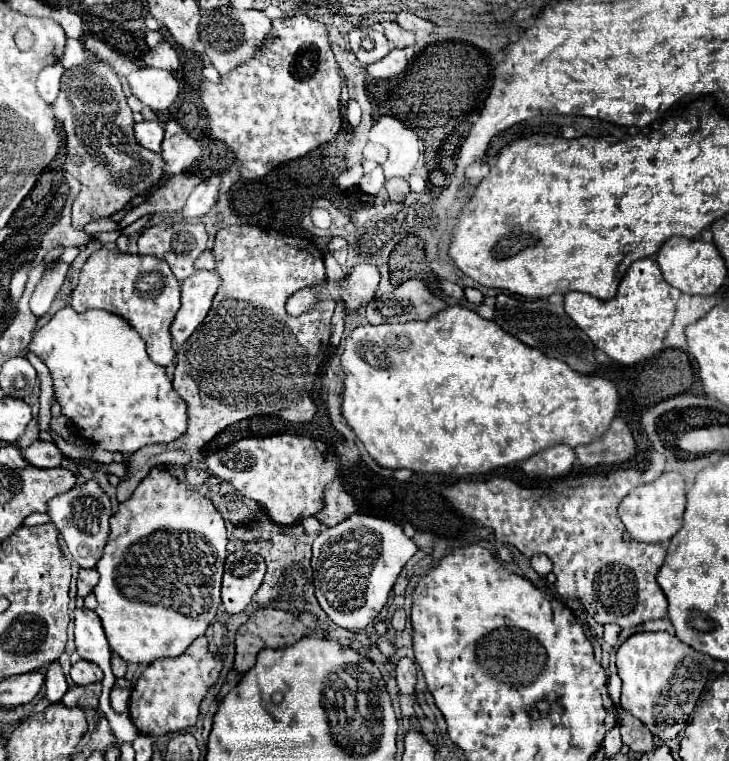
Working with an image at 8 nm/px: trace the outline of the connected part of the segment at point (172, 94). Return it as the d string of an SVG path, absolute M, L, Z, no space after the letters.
M144 67L128 75L132 95L138 97L152 111L166 111L180 93L180 83L172 73Z

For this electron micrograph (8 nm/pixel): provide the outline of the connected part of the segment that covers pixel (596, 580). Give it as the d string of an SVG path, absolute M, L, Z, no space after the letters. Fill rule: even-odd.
M654 453L650 459L644 461L644 467L640 469L638 463L630 463L628 467L616 469L614 473L606 475L578 475L578 477L564 477L558 481L552 481L542 487L530 487L522 489L512 479L502 475L492 475L488 479L460 478L450 484L442 492L454 509L468 517L482 521L482 525L490 527L494 531L494 537L498 543L514 545L520 553L526 557L534 557L538 553L544 553L554 563L554 575L556 575L556 591L562 597L578 599L586 607L586 611L600 623L608 625L614 623L620 629L638 627L644 621L650 619L662 619L666 617L666 595L656 583L656 573L660 571L666 547L664 545L648 545L648 543L636 543L624 539L624 525L616 515L618 503L638 485L644 485L648 481L654 481L664 473L664 455Z

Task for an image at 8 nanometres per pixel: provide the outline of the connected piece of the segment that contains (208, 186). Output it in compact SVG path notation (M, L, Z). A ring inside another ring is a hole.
M212 177L212 181L202 181L186 199L186 205L182 207L182 215L186 219L196 219L206 215L216 203L218 185L220 185L220 177Z

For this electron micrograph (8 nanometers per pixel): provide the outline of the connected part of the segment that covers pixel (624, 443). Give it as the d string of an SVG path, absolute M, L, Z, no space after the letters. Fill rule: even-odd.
M616 417L610 429L604 433L600 441L590 445L582 445L576 451L576 457L582 467L596 467L608 463L624 463L636 457L636 441L632 437L630 427L622 417Z

